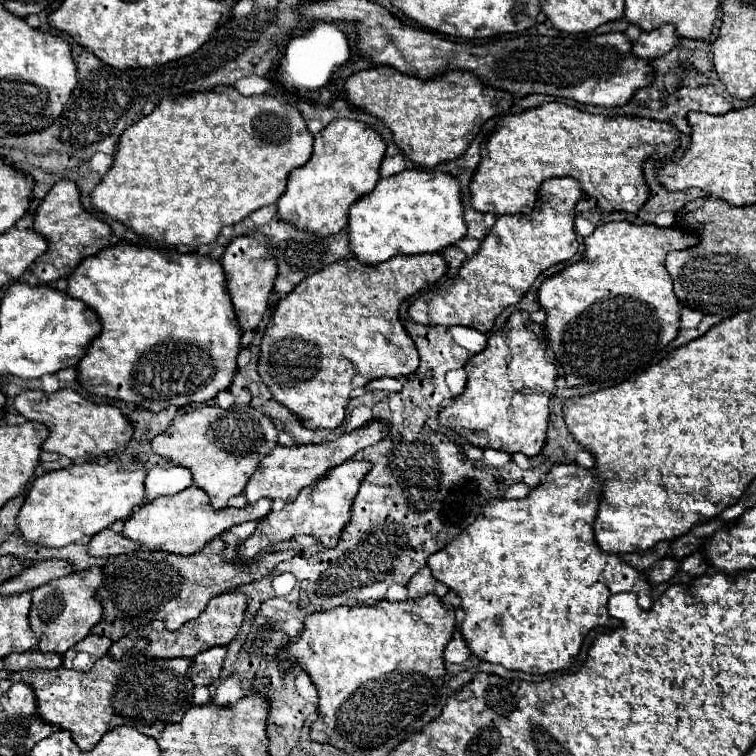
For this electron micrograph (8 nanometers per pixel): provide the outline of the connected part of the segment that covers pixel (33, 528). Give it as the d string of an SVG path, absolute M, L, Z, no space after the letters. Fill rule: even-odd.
M74 463L60 471L50 471L32 483L18 515L24 539L48 547L64 547L84 535L96 535L114 521L128 519L146 501L146 469L142 465L118 463Z

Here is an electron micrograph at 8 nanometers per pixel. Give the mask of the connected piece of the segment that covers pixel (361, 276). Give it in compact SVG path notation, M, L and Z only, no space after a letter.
M424 253L424 255L398 255L398 257L392 257L380 265L362 265L358 263L358 259L354 257L348 257L348 259L340 259L338 263L332 263L330 267L324 267L322 271L306 277L300 285L296 285L296 289L292 293L288 293L286 297L282 297L270 317L270 323L264 331L264 337L262 337L262 343L260 343L260 361L258 361L258 373L262 377L262 381L268 385L268 389L272 391L274 399L282 405L286 405L300 421L304 427L308 429L334 429L338 427L342 421L344 421L344 415L346 415L346 403L350 399L350 393L358 387L366 387L370 381L374 379L380 379L380 377L406 377L410 373L414 373L418 369L418 351L416 351L416 345L414 341L410 339L410 335L406 333L402 321L400 321L400 315L398 315L398 309L400 309L400 303L408 297L412 297L414 293L418 293L420 289L426 289L430 285L434 285L444 273L446 273L446 261L440 253Z

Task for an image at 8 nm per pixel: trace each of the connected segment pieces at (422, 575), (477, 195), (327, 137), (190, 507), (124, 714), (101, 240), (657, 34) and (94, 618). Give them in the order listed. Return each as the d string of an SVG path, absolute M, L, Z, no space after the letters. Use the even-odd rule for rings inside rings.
M422 567L422 569L410 579L410 583L408 583L408 597L410 597L410 599L416 599L416 597L426 595L426 593L434 593L434 595L438 595L438 597L444 597L448 591L450 591L450 589L448 589L444 583L440 583L440 581L436 581L436 579L432 577L432 573L430 573L428 567Z
M552 101L540 107L522 111L518 115L508 115L498 123L498 129L490 139L482 143L482 161L472 177L470 191L472 191L472 205L480 213L530 213L534 209L534 201L538 191L546 179L552 177L574 177L582 183L584 195L598 201L598 209L602 211L638 211L650 197L648 183L642 173L642 165L646 159L664 159L672 155L680 147L680 133L672 123L658 123L652 119L642 117L606 117L606 115L592 115L580 111L576 107Z
M336 119L314 135L314 153L304 167L288 177L288 187L278 199L278 213L284 221L316 235L334 235L348 225L352 203L368 195L380 179L380 163L386 141L378 129L356 119Z
M188 487L186 491L180 491L172 497L158 497L146 505L142 505L124 525L124 535L132 541L138 541L146 549L162 549L178 555L194 555L202 551L206 543L210 543L214 537L222 535L234 525L246 523L246 521L260 521L264 519L272 509L272 499L258 499L252 505L246 505L244 509L212 509L210 497L200 487Z
M136 649L126 653L122 659L112 659L110 655L104 655L94 663L94 667L88 673L82 671L72 671L66 667L58 669L34 669L34 671L20 671L20 673L10 673L10 681L28 681L36 689L38 697L38 713L44 721L54 723L66 731L72 733L76 745L82 751L90 751L96 747L96 743L114 727L128 725L136 727L138 731L158 739L160 733L164 731L166 725L178 723L182 715L190 709L192 705L192 691L194 685L190 683L188 669L194 663L194 659L188 657L172 657L172 659L158 659L158 657L144 657Z
M60 179L44 197L44 201L38 207L38 213L34 217L34 231L38 231L40 235L44 235L48 239L48 251L34 263L34 275L42 281L42 283L54 283L60 277L68 277L82 259L96 255L100 249L106 249L110 245L110 237L112 237L112 229L106 221L102 221L100 217L88 213L82 203L80 203L80 189L72 179ZM58 257L66 257L68 259L68 267L54 267L54 261Z
M670 23L654 29L654 31L642 31L640 37L634 41L634 55L640 59L658 59L672 51L680 43L678 35L674 35L674 27Z
M90 567L84 571L74 571L62 579L54 579L42 587L38 587L38 605L32 605L30 611L30 627L38 635L40 651L46 653L66 653L70 647L80 643L90 629L102 619L102 603L94 599L102 587L102 569ZM42 591L42 593L40 593Z

